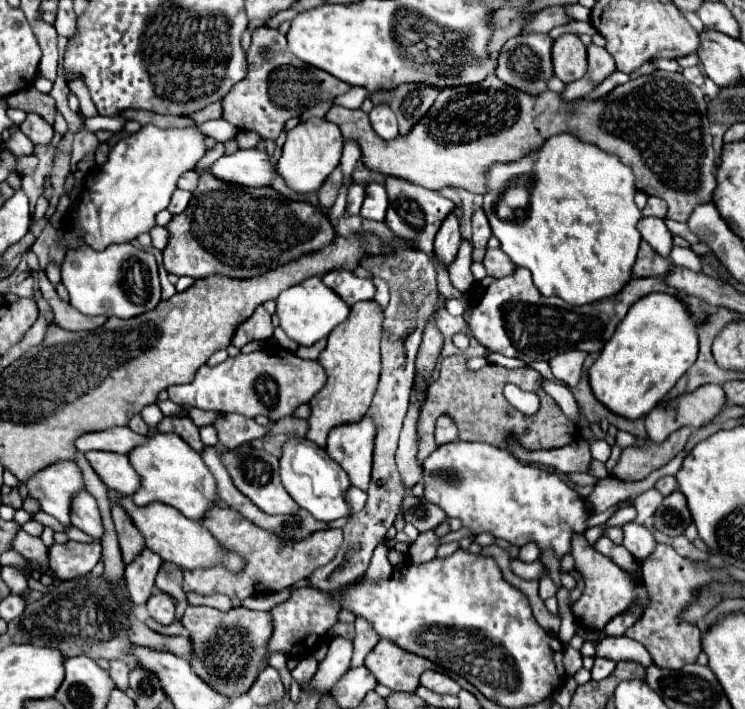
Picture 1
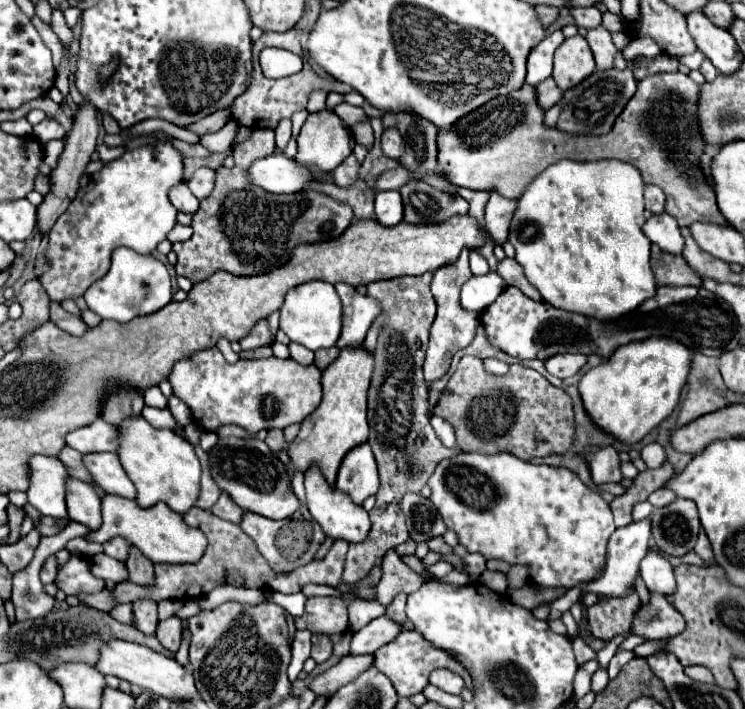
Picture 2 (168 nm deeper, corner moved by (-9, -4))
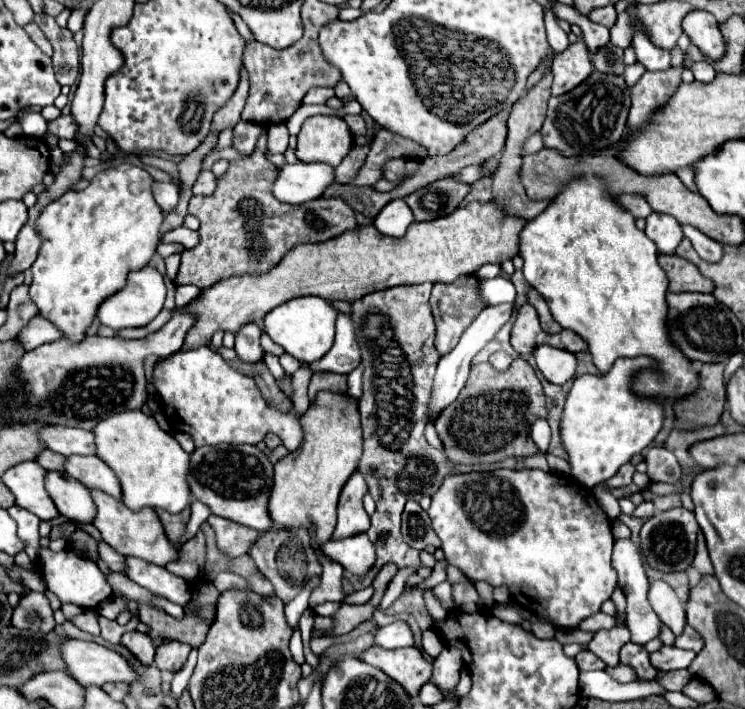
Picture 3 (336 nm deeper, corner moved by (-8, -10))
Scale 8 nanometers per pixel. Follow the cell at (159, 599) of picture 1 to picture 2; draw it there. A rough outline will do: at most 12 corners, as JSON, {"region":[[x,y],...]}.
{"region":[[180,618],[162,620],[156,630],[160,644],[178,652],[182,642]]}

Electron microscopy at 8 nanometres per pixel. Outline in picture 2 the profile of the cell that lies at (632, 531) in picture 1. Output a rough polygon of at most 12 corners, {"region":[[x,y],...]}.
{"region":[[652,550],[640,562],[650,592],[672,596],[676,590],[666,556]]}

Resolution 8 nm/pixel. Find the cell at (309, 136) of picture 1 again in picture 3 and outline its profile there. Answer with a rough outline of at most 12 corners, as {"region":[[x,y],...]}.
{"region":[[311,116],[297,136],[301,162],[333,168],[353,148],[339,116]]}

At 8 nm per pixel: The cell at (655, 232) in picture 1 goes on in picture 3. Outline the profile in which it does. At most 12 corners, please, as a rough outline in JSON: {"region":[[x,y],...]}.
{"region":[[653,212],[645,234],[661,254],[673,254],[683,240],[679,222]]}

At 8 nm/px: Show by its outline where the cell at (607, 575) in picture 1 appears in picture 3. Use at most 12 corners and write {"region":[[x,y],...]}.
{"region":[[617,624],[595,632],[587,644],[607,666],[617,666],[629,628]]}

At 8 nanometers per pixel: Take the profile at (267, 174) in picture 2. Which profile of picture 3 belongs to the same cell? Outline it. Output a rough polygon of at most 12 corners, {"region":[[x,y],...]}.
{"region":[[285,164],[271,186],[279,202],[303,204],[335,182],[329,164]]}

